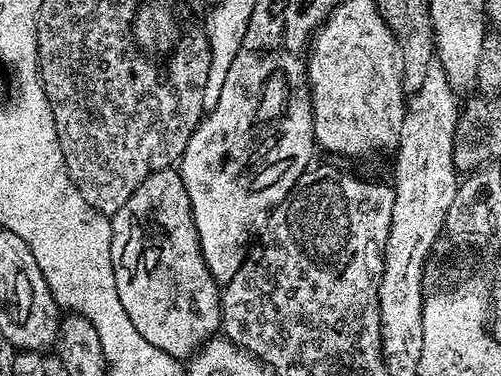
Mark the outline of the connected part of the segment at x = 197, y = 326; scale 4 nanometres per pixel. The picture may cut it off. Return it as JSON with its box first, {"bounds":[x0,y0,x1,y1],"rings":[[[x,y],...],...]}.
{"bounds":[111,167,221,359],"rings":[[[172,167],[151,173],[149,179],[145,179],[145,183],[141,183],[141,187],[137,187],[137,191],[133,191],[133,195],[129,195],[125,207],[121,207],[113,214],[111,217],[111,258],[113,259],[113,275],[117,279],[117,295],[121,295],[121,307],[125,307],[125,315],[129,315],[133,327],[137,327],[137,331],[148,343],[153,343],[153,347],[165,351],[165,355],[176,359],[190,359],[194,357],[197,350],[205,342],[210,341],[212,337],[220,332],[219,298],[221,289],[217,282],[212,279],[205,259],[201,255],[201,247],[199,246],[193,215],[189,207],[189,195],[185,191],[185,183],[181,179],[178,168]]]}

